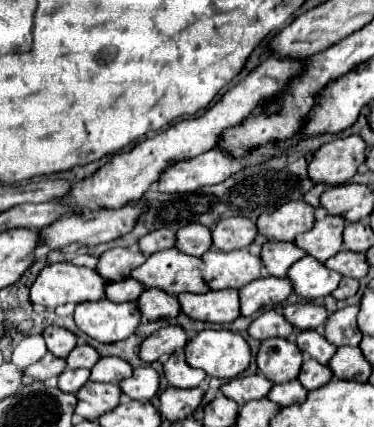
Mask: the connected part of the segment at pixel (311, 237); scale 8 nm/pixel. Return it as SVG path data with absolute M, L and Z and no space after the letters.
M328 214L324 220L318 220L312 230L296 236L294 242L300 244L300 248L304 248L310 256L316 256L318 260L326 262L330 256L342 250L344 228L346 220L342 216Z

